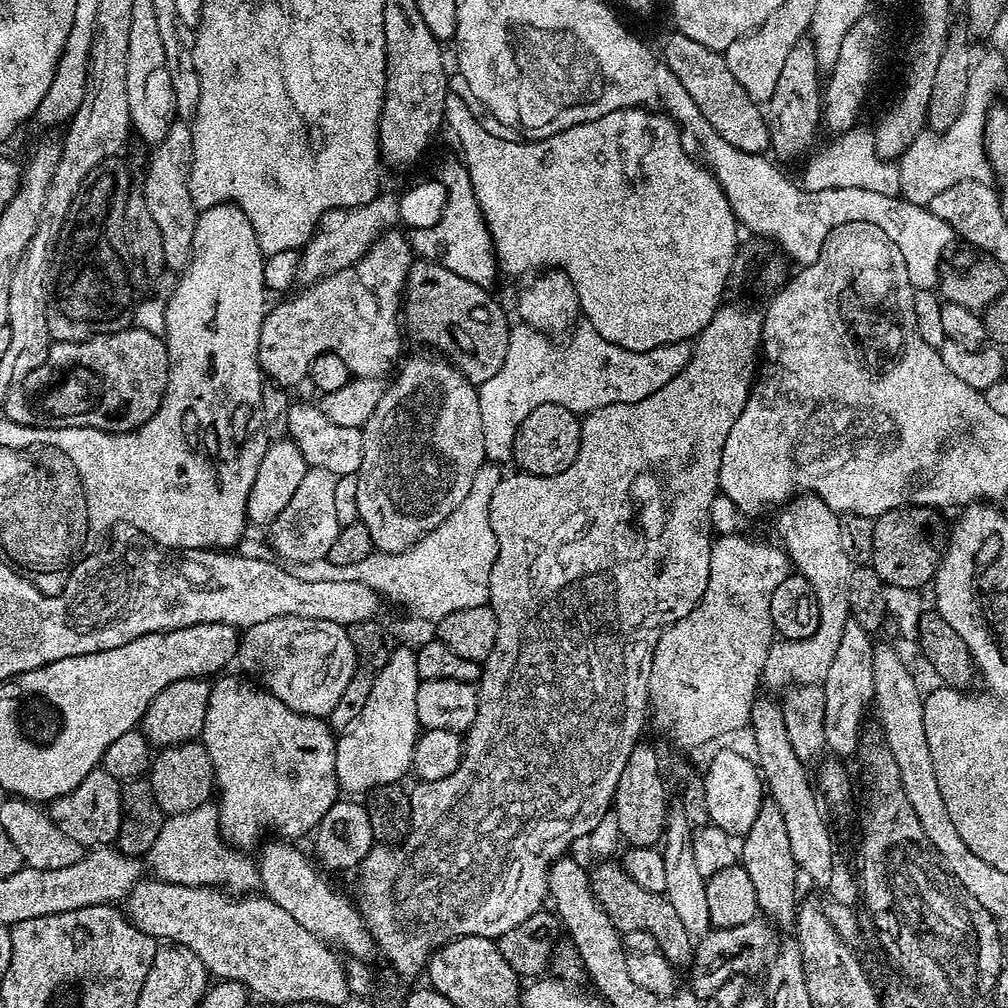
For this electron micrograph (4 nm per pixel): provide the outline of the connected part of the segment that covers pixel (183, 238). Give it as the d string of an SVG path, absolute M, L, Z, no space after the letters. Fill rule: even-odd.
M184 120L173 121L167 135L153 147L142 191L147 209L162 233L162 248L165 251L165 267L174 272L183 271L191 260L194 230L199 211L190 198L189 178L193 162L193 136L191 125Z

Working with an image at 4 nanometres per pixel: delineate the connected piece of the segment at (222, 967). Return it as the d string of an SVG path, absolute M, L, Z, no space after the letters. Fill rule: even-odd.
M142 878L132 888L131 892L126 897L126 915L131 920L138 930L142 930L147 936L155 938L160 942L175 942L182 944L194 950L206 967L209 973L217 981L233 980L239 984L244 985L253 997L261 996L264 1000L270 1000L274 1004L292 1004L295 1000L309 1000L312 1004L344 1004L350 1000L350 993L347 986L347 974L345 972L345 965L342 960L339 960L334 953L331 952L329 945L324 942L316 943L312 936L308 936L303 928L300 928L298 922L292 920L291 916L285 916L284 912L278 908L273 908L272 904L263 902L262 894L254 894L251 896L239 896L221 890L219 887L204 887L202 885L176 885L174 882L162 881L157 878Z

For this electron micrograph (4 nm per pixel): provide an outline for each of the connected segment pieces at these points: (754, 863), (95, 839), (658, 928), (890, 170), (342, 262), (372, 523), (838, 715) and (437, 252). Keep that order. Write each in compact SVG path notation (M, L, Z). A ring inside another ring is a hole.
M771 798L761 803L750 830L742 837L742 843L744 845L738 848L738 860L746 870L746 874L750 874L757 909L775 927L777 924L780 928L791 929L798 915L798 899L796 900L798 869L794 862L794 854L790 851L790 838L786 834L786 818Z
M103 767L95 768L70 794L51 801L47 809L48 817L56 823L62 834L74 838L74 842L83 844L85 849L95 850L101 846L112 846L116 843L120 823L123 820L123 798L121 781L115 780Z
M597 863L591 869L590 879L596 901L600 903L602 910L606 910L606 914L612 919L616 929L622 934L648 932L655 938L657 949L671 964L674 966L691 965L694 951L693 937L688 934L667 897L664 894L660 895L643 889L638 882L627 875L619 863L612 863Z
M861 126L841 131L825 148L817 147L816 154L804 168L803 191L814 190L871 190L873 194L900 196L897 165L884 160L876 149L876 137Z
M383 192L374 196L370 203L362 207L328 211L320 219L311 239L301 249L299 275L301 281L306 284L315 283L330 273L352 267L368 252L369 246L377 237L393 229L400 219L399 197L396 194L394 196Z
M405 359L391 377L392 384L390 380L385 387L382 402L378 402L374 414L370 414L364 423L367 428L372 428L372 432L368 432L368 440L362 440L358 514L359 523L370 530L372 547L378 552L405 552L439 524L446 522L462 498L470 494L470 486L474 486L474 474L478 474L480 467L486 463L477 385L470 383L447 360L435 359Z
M849 623L846 630L842 630L842 643L839 644L838 650L834 653L834 662L830 662L830 670L826 670L826 678L822 681L824 697L826 698L826 738L824 739L825 747L833 755L840 758L848 758L848 755L855 755L859 749L859 736L862 731L864 722L862 718L864 711L869 711L873 703L874 696L874 671L873 671L873 637L862 626Z
M463 163L448 164L438 173L438 179L444 184L448 191L448 201L445 204L441 220L429 228L412 228L410 232L410 243L413 253L421 260L432 260L440 264L446 270L454 270L458 278L466 278L475 284L491 285L491 280L498 276L498 265L496 263L496 249L492 246L492 235L488 232L488 224L480 213L478 202L474 198L474 186L470 186L470 178Z

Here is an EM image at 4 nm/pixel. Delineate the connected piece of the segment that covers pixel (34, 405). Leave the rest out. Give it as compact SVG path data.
M129 326L117 332L107 332L101 336L91 336L89 340L82 342L62 342L57 340L49 343L48 353L44 363L40 364L22 383L12 389L9 397L2 405L2 411L9 417L13 424L25 424L31 428L101 428L104 432L132 432L138 426L142 426L159 410L164 392L168 388L168 345L159 335L147 332L144 328Z

